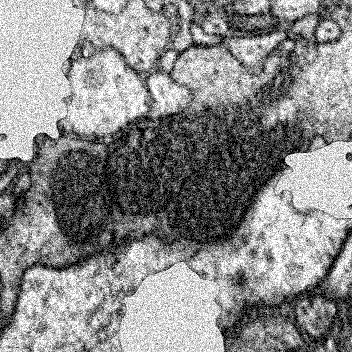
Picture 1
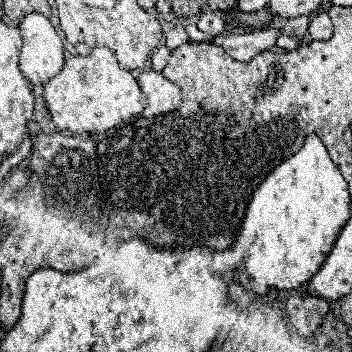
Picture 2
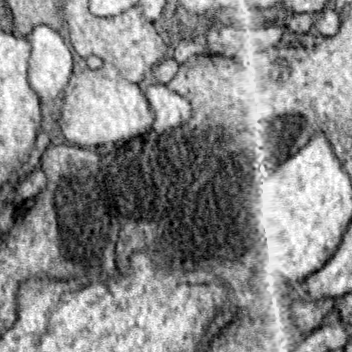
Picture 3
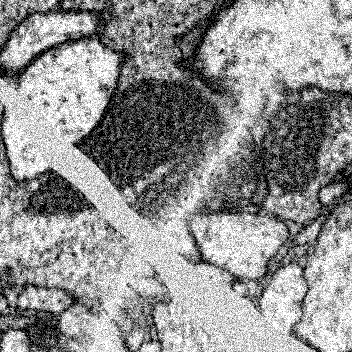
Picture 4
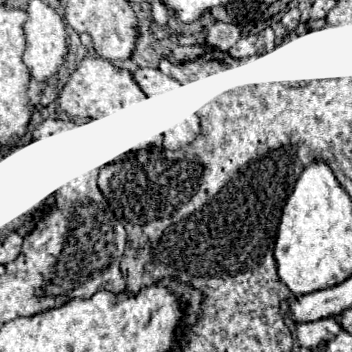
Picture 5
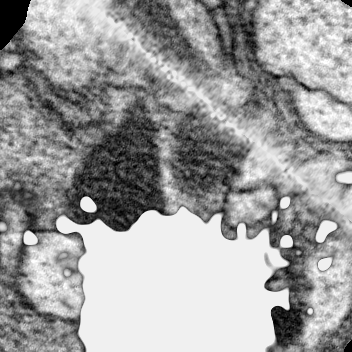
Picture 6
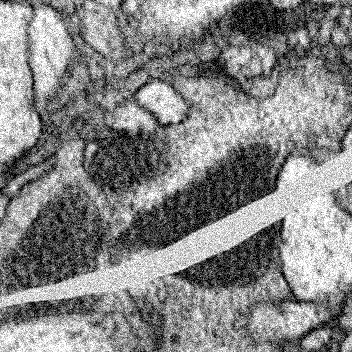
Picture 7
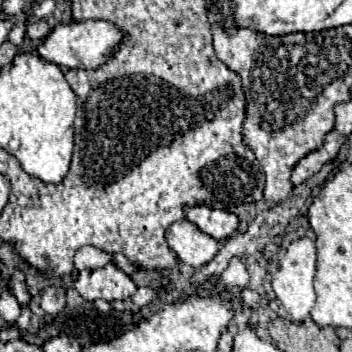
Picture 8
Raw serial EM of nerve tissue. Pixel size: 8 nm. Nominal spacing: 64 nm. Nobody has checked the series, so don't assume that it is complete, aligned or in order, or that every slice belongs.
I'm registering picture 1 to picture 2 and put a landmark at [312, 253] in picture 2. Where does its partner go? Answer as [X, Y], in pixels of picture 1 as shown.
[319, 256]

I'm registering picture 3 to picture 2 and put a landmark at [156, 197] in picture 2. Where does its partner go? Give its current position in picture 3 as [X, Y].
[164, 208]

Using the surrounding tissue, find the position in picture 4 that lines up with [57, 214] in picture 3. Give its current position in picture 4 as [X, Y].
[315, 160]

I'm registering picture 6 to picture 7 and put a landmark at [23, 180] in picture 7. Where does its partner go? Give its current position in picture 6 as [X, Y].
[223, 32]

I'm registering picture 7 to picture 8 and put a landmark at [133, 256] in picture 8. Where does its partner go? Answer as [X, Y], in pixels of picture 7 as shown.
[218, 92]

